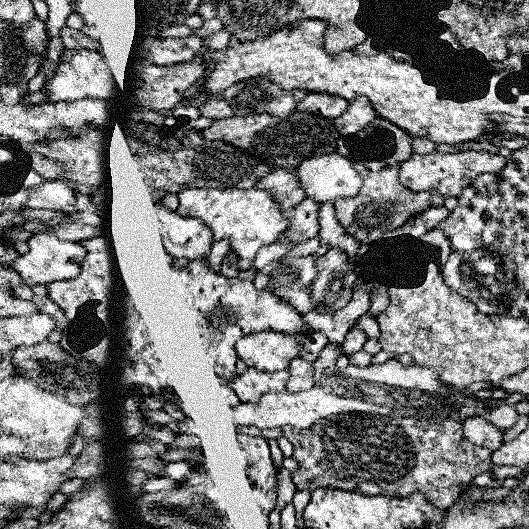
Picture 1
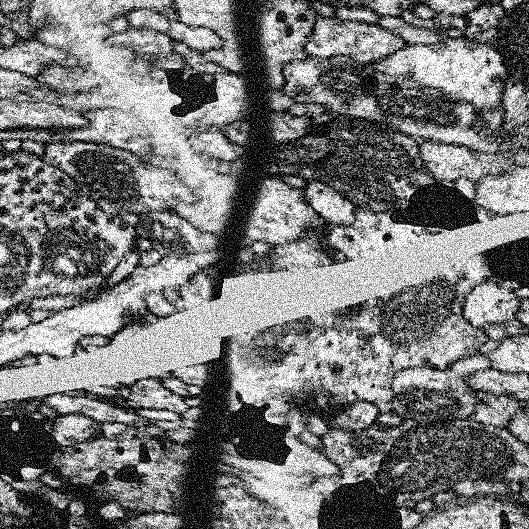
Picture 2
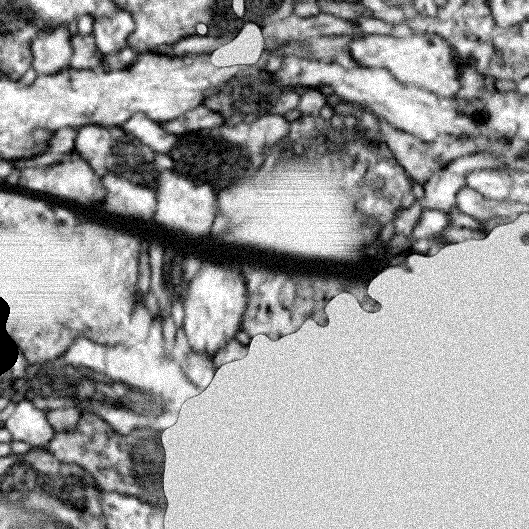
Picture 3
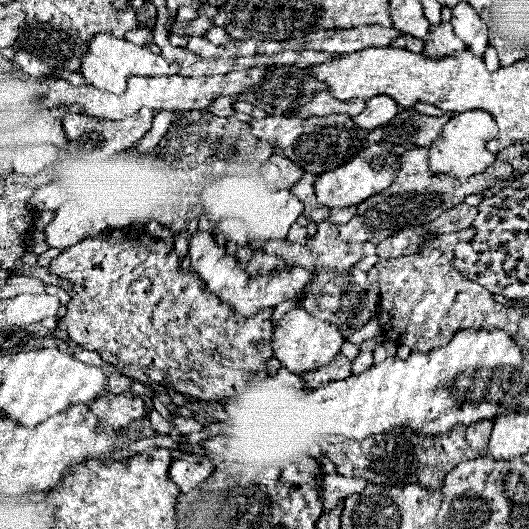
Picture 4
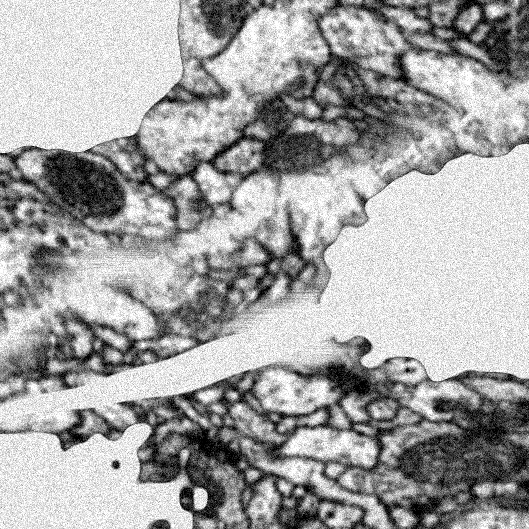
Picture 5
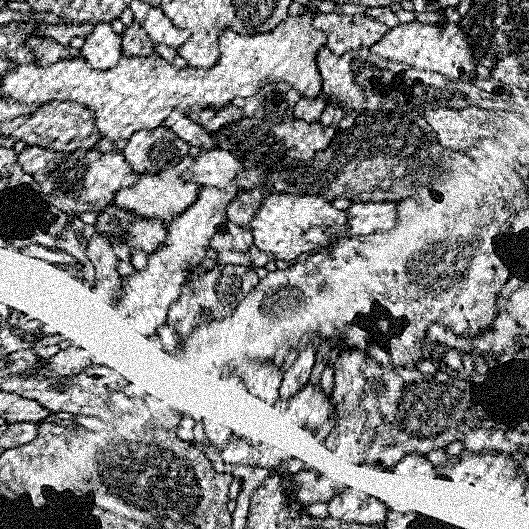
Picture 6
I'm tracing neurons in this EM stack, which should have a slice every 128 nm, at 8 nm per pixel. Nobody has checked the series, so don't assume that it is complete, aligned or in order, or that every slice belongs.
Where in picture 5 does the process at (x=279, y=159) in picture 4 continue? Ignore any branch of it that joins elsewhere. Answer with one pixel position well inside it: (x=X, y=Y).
(x=277, y=235)

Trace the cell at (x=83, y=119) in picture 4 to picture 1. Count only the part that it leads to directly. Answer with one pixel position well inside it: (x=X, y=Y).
(x=88, y=158)

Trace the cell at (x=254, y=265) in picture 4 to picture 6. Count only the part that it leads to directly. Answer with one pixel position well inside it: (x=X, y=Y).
(x=220, y=293)

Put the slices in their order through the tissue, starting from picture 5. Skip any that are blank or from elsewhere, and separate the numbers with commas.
5, 2, 6, 1, 3, 4

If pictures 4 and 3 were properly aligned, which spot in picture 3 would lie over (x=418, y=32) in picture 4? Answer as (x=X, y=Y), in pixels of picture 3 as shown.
(x=99, y=39)

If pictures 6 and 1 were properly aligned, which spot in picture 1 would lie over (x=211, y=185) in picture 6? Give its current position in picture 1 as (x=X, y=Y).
(x=316, y=192)

